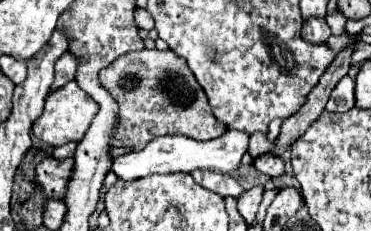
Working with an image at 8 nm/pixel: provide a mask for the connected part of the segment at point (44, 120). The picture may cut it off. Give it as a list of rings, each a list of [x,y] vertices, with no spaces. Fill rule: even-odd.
[[[70,81],[64,87],[60,87],[58,91],[54,91],[54,93],[48,95],[44,113],[36,121],[36,125],[32,127],[32,131],[34,131],[34,135],[38,139],[42,139],[50,147],[60,147],[60,145],[70,143],[70,141],[76,141],[78,143],[84,137],[84,133],[88,131],[88,125],[90,125],[90,121],[94,119],[96,113],[98,113],[96,101],[92,101],[92,97],[88,97],[88,93],[84,93],[76,85],[76,81]]]

